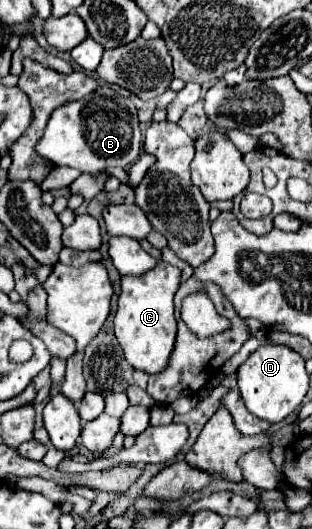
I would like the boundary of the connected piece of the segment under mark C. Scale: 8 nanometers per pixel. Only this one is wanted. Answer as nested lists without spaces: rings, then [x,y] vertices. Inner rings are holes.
[[[158,261],[154,269],[144,275],[124,275],[120,279],[118,311],[114,317],[114,331],[120,347],[124,349],[126,361],[134,369],[146,373],[158,373],[168,363],[168,357],[176,339],[176,319],[172,297],[180,287],[180,269]]]

